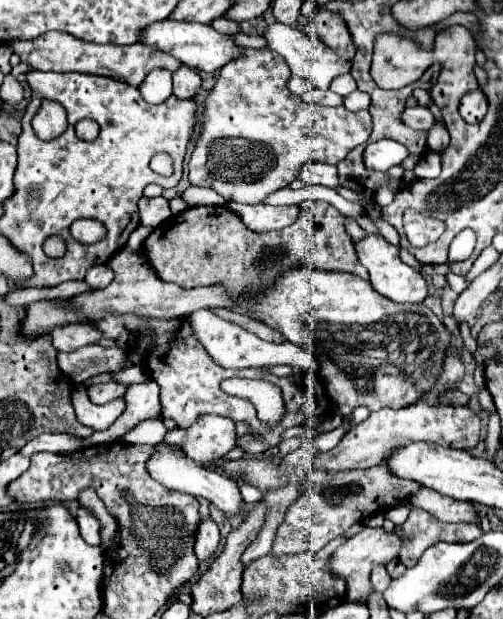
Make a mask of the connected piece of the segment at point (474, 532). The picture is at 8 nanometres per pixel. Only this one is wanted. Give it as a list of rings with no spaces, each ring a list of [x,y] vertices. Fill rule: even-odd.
[[[413,508],[407,522],[397,526],[397,532],[407,536],[407,542],[403,544],[401,556],[399,556],[399,560],[407,568],[415,566],[417,560],[421,558],[421,554],[437,542],[443,542],[443,540],[445,542],[469,542],[483,534],[477,524],[441,522],[439,518],[435,518],[433,514],[421,510],[421,508]]]

